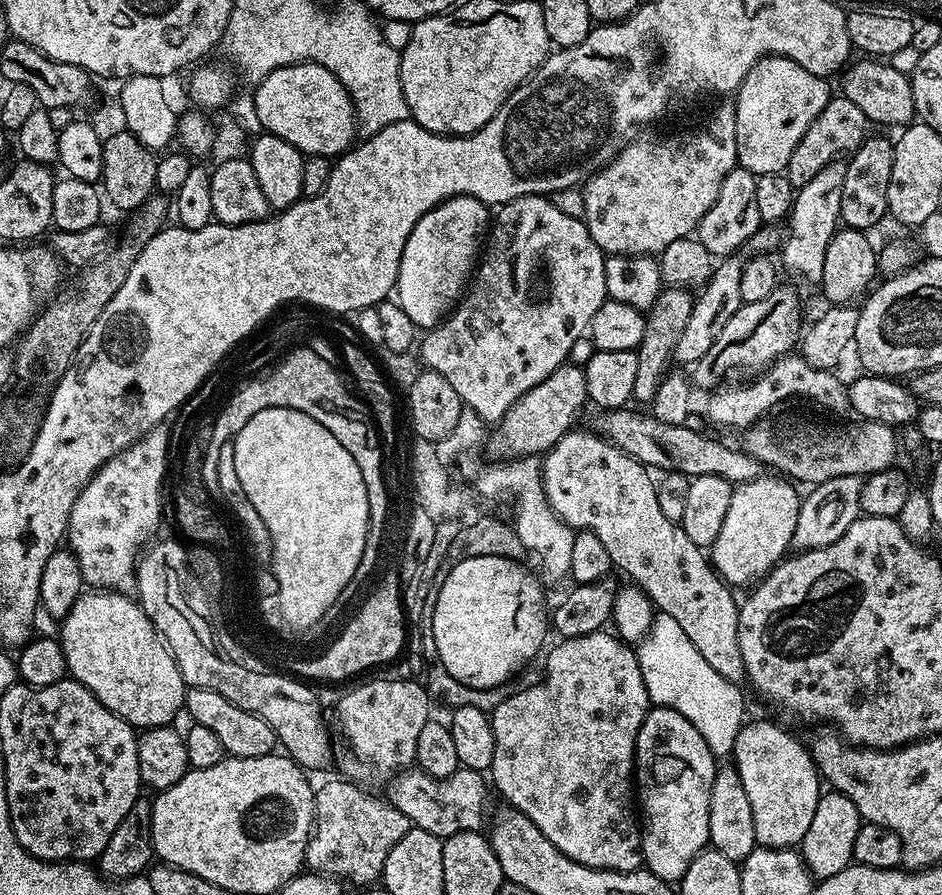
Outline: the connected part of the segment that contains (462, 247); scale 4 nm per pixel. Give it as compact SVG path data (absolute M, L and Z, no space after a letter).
M465 195L451 196L418 218L402 250L402 262L394 289L395 299L402 310L410 314L410 322L414 322L417 329L431 330L437 327L450 310L457 307L477 267L482 252L482 237L489 224L489 205Z

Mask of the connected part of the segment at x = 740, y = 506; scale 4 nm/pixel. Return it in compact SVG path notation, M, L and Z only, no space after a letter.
M761 474L750 482L733 487L730 510L726 510L726 522L722 522L722 530L718 530L718 538L711 546L710 563L720 579L729 586L751 585L759 581L789 551L802 496L796 493L795 483L776 474L768 475L772 476Z

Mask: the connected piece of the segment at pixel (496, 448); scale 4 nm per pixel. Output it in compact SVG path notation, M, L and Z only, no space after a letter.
M567 362L560 364L546 379L532 387L522 398L516 400L507 408L506 414L501 420L497 421L497 424L493 427L495 428L494 432L492 433L491 431L489 436L485 439L484 454L487 454L490 459L496 462L504 462L506 460L514 460L532 454L539 453L538 455L541 455L547 453L553 445L561 440L565 433L571 431L571 428L575 425L573 424L574 416L577 414L582 404L587 403L587 400L588 391L586 390L583 367Z

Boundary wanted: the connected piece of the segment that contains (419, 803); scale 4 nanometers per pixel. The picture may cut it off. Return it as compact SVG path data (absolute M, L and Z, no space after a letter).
M457 767L451 776L433 778L427 774L411 776L411 771L395 773L390 802L402 814L406 814L415 827L430 834L447 838L459 832L480 832L484 824L484 780L481 773L472 768Z

